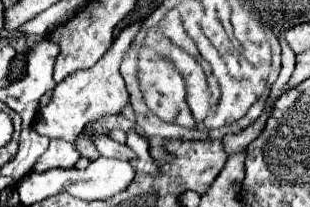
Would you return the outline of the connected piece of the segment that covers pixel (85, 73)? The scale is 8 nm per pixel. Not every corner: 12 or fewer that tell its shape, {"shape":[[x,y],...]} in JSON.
{"shape":[[144,20],[92,68],[56,84],[34,122],[74,142],[86,124],[130,104],[120,62]]}

